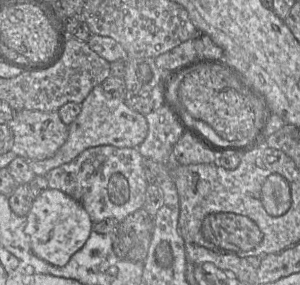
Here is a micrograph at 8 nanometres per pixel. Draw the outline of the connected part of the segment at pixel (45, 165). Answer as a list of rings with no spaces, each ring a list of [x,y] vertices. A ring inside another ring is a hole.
[[[97,85],[81,103],[81,112],[68,126],[68,138],[56,154],[45,160],[26,161],[35,175],[46,176],[49,171],[71,162],[88,148],[102,145],[138,148],[147,134],[148,124],[144,115],[129,108],[125,100],[109,95],[101,85]]]

